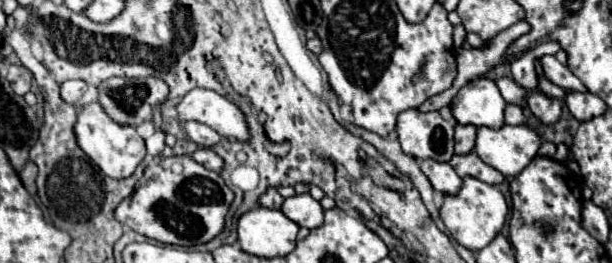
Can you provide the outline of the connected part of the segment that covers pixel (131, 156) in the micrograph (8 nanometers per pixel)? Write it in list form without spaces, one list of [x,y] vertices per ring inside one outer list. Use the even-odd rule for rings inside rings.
[[[99,102],[83,106],[75,124],[75,134],[81,150],[101,168],[101,172],[117,180],[129,178],[145,156],[145,142],[137,134],[137,130],[131,126],[119,126],[117,122],[111,122],[111,118],[107,118],[107,114],[99,110]]]

